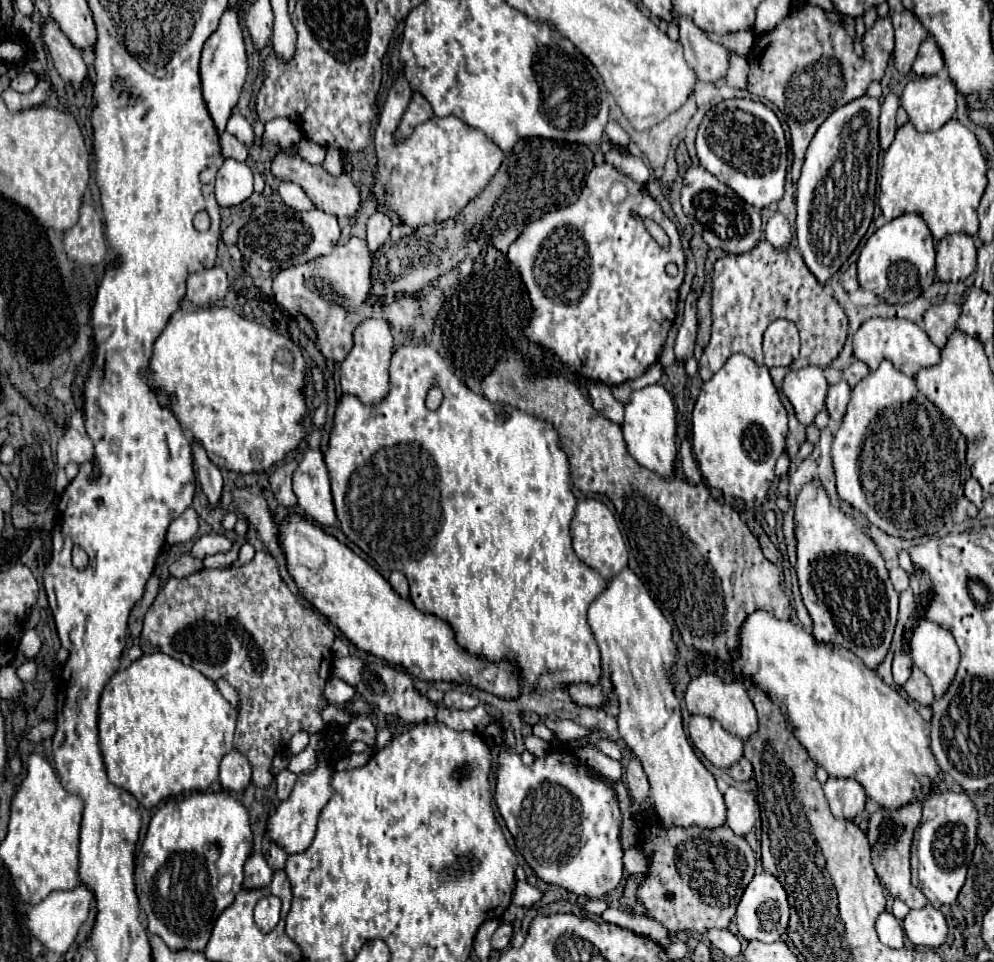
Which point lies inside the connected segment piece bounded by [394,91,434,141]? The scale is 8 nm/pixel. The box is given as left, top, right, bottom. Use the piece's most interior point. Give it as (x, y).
(419, 110)

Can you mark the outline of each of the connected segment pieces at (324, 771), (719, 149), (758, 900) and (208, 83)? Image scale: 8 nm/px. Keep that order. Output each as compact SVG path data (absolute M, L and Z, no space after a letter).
M326 761L326 763L320 763L316 771L312 773L304 773L304 775L298 775L298 781L294 785L294 791L290 793L288 799L284 799L276 811L268 817L266 821L266 829L268 829L268 835L270 839L284 847L284 851L288 855L292 853L302 853L308 849L308 845L312 843L314 835L316 835L316 823L318 823L318 815L320 811L324 809L324 805L330 801L332 797L332 787L330 787L330 779L334 775L334 769L332 765Z
M728 99L712 107L696 137L696 151L700 165L730 185L746 203L758 209L776 203L784 195L788 145L780 119L760 101Z
M768 871L756 873L750 885L746 887L742 901L736 909L736 923L738 923L742 937L746 937L748 941L758 939L764 943L774 943L786 931L788 919L790 919L790 903L788 903L788 895L782 883L774 875L768 875Z
M234 3L224 11L218 29L208 37L208 41L202 49L202 63L200 63L204 101L208 105L208 111L214 119L218 133L224 133L224 129L226 129L226 121L238 101L246 73L248 73L248 63L246 63L244 33L240 27L240 3Z

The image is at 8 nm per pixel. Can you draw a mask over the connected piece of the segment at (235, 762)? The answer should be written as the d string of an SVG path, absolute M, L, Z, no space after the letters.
M230 751L220 763L220 785L224 791L244 791L250 783L250 765L238 751Z

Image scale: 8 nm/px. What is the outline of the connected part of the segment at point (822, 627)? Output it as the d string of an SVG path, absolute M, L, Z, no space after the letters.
M818 479L800 491L794 505L794 523L798 539L796 571L804 605L814 621L816 641L842 645L858 655L866 667L876 669L886 657L898 617L898 593L890 583L880 551L840 507L830 503Z

